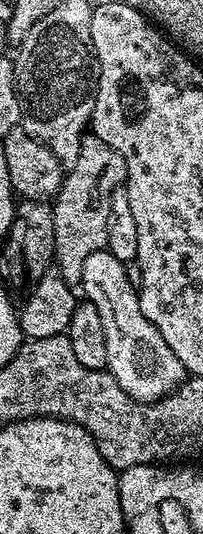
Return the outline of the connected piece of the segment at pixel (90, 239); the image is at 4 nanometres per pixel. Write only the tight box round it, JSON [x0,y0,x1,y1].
[51,133,126,286]

